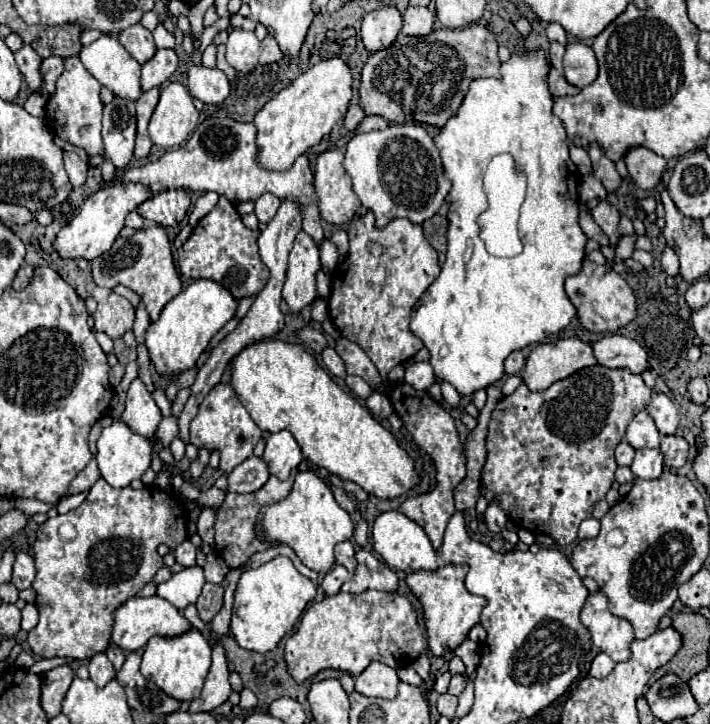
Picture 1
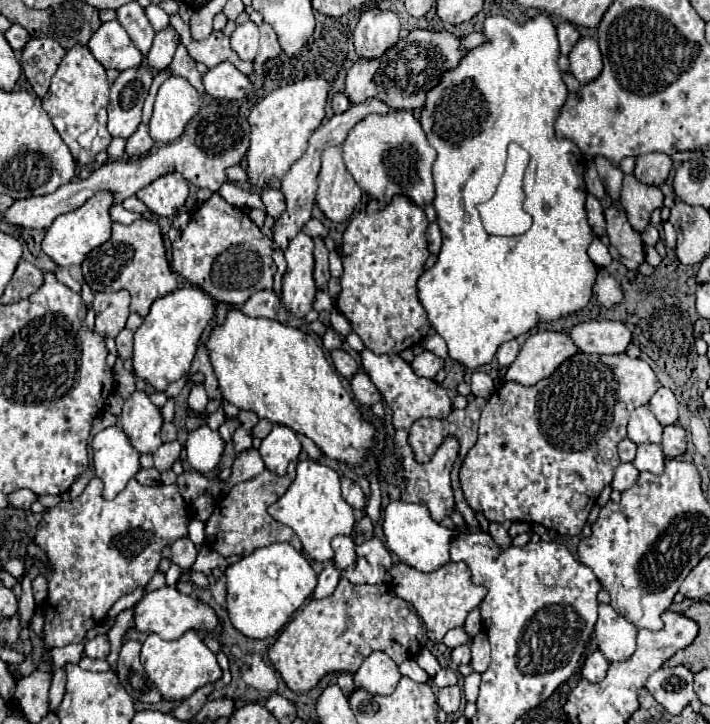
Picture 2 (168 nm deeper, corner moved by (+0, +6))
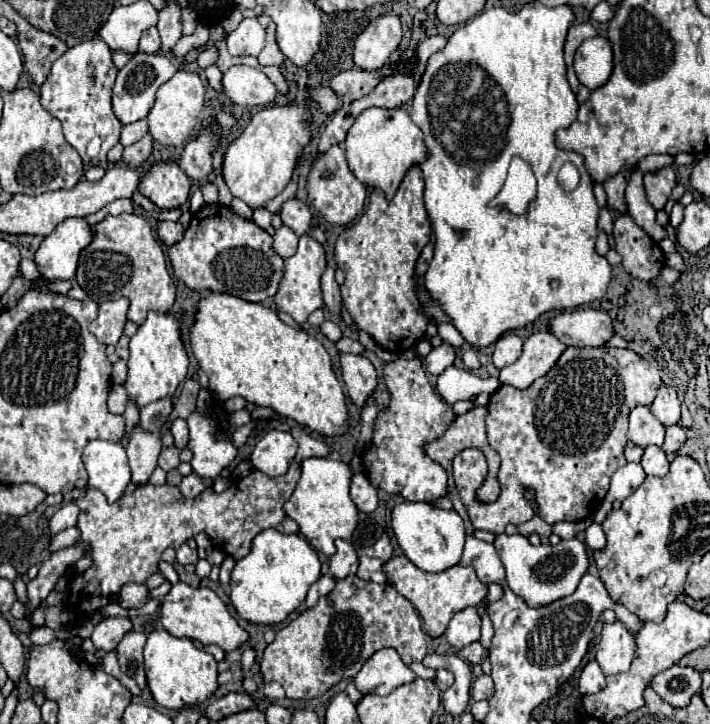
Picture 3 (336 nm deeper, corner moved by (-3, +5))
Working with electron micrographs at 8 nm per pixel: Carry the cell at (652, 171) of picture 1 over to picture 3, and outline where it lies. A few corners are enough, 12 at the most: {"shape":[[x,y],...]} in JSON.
{"shape":[[672,167],[646,173],[648,201],[664,209],[676,185]]}

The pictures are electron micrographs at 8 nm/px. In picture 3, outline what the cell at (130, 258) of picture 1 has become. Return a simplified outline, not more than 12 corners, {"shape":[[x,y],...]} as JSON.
{"shape":[[106,215],[76,281],[96,303],[128,297],[128,321],[174,305],[148,221]]}

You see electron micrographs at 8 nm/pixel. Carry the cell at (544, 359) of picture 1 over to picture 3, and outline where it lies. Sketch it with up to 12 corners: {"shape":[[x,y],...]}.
{"shape":[[550,331],[524,341],[522,355],[498,381],[528,389],[566,345]]}

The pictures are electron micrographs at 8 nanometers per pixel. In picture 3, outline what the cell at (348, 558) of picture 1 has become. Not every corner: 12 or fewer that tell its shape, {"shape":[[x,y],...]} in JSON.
{"shape":[[336,539],[330,573],[344,579],[358,563],[356,549]]}

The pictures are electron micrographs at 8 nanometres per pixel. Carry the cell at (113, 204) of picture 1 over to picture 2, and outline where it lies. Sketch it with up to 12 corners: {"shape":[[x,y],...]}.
{"shape":[[109,190],[61,214],[43,238],[59,266],[111,238]]}

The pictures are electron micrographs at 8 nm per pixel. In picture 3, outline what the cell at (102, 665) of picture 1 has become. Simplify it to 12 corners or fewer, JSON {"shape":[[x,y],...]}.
{"shape":[[106,617],[92,633],[96,649],[114,651],[132,629],[128,617]]}

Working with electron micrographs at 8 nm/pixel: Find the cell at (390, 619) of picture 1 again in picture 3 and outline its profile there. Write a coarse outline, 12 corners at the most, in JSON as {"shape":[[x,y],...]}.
{"shape":[[356,575],[264,649],[288,699],[354,677],[378,649],[422,661],[426,633],[390,583]]}

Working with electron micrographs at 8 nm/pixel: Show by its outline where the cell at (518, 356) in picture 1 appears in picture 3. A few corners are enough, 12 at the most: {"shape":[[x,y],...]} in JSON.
{"shape":[[506,333],[496,341],[492,363],[498,369],[520,357],[522,339]]}

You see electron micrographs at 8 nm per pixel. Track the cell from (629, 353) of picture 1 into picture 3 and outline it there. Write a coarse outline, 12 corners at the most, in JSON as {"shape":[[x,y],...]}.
{"shape":[[590,307],[562,311],[548,327],[574,347],[602,347],[612,319]]}

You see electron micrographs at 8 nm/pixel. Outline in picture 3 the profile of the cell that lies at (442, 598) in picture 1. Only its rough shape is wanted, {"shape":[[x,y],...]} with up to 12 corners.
{"shape":[[398,555],[382,565],[388,583],[440,637],[454,613],[478,605],[486,585],[472,567],[440,573]]}

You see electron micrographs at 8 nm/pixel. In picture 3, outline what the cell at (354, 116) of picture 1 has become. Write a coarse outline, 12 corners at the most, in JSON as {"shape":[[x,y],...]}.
{"shape":[[306,87],[322,113],[330,115],[340,99],[330,87]]}

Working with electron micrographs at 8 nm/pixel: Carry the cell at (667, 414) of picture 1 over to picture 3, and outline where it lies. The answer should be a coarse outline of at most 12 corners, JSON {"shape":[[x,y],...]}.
{"shape":[[662,385],[650,409],[662,425],[676,425],[676,389]]}

